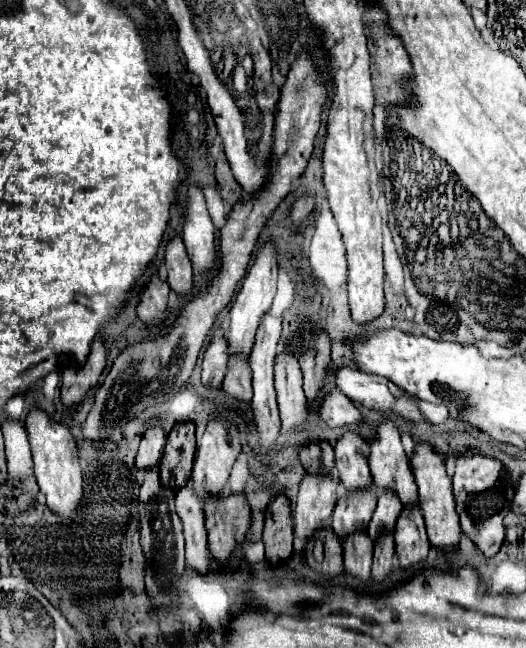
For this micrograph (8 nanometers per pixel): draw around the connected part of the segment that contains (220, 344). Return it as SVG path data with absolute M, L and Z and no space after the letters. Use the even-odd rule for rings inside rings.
M220 328L216 330L210 348L204 352L202 384L214 390L222 388L226 370L228 370L228 344L226 344L226 332Z

